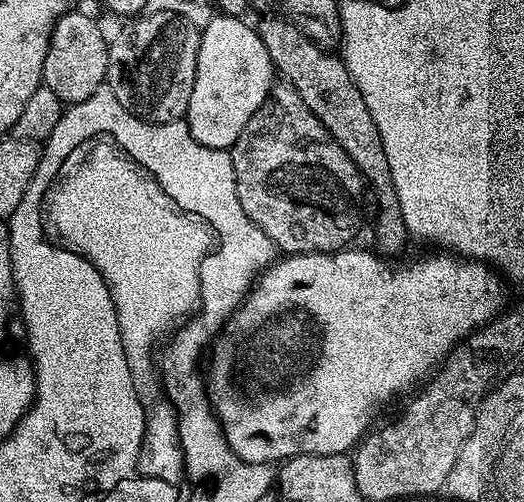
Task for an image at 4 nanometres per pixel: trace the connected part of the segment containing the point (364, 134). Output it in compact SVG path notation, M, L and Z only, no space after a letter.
M279 17L264 18L258 25L260 39L262 44L266 44L275 73L296 89L298 96L302 96L302 104L318 116L326 132L338 140L342 152L354 160L354 168L358 168L370 194L376 197L376 223L372 226L372 234L376 237L375 249L381 255L392 256L388 254L398 253L410 242L410 235L402 216L400 191L390 176L390 160L386 160L382 136L378 136L378 124L374 124L374 116L370 116L370 108L366 108L366 100L362 100L362 92L358 92L358 84L354 84L343 61L309 40L287 17Z

